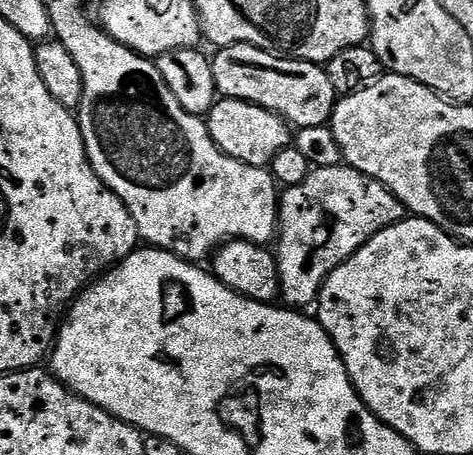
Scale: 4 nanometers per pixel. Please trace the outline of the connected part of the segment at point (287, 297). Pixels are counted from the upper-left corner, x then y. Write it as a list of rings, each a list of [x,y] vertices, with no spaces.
[[[340,165],[338,167],[316,167],[312,170],[309,177],[305,177],[305,181],[301,181],[301,185],[296,187],[288,187],[282,192],[279,201],[279,225],[277,228],[277,244],[279,248],[274,248],[273,254],[275,263],[279,267],[279,289],[281,299],[288,308],[291,309],[307,309],[307,307],[316,302],[319,298],[319,291],[323,288],[323,282],[328,275],[333,273],[333,269],[337,269],[347,260],[353,253],[357,253],[357,249],[361,249],[370,241],[378,231],[384,231],[386,227],[391,227],[394,223],[400,223],[405,217],[405,208],[401,200],[392,193],[388,187],[383,187],[376,179],[368,179],[360,171],[354,171],[349,166]]]

